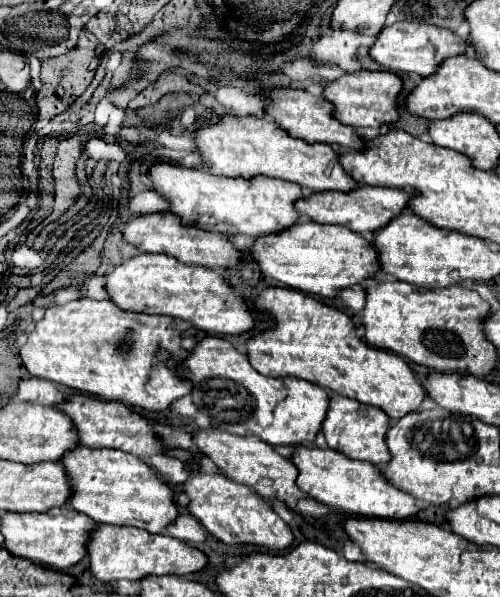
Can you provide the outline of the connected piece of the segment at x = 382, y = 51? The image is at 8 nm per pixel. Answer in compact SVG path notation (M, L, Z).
M395 23L393 27L387 27L379 33L377 43L371 47L371 57L389 71L405 71L405 73L417 73L419 77L429 77L437 71L437 67L447 59L455 55L465 55L469 39L463 39L455 35L449 29L439 29L435 25L427 23Z

